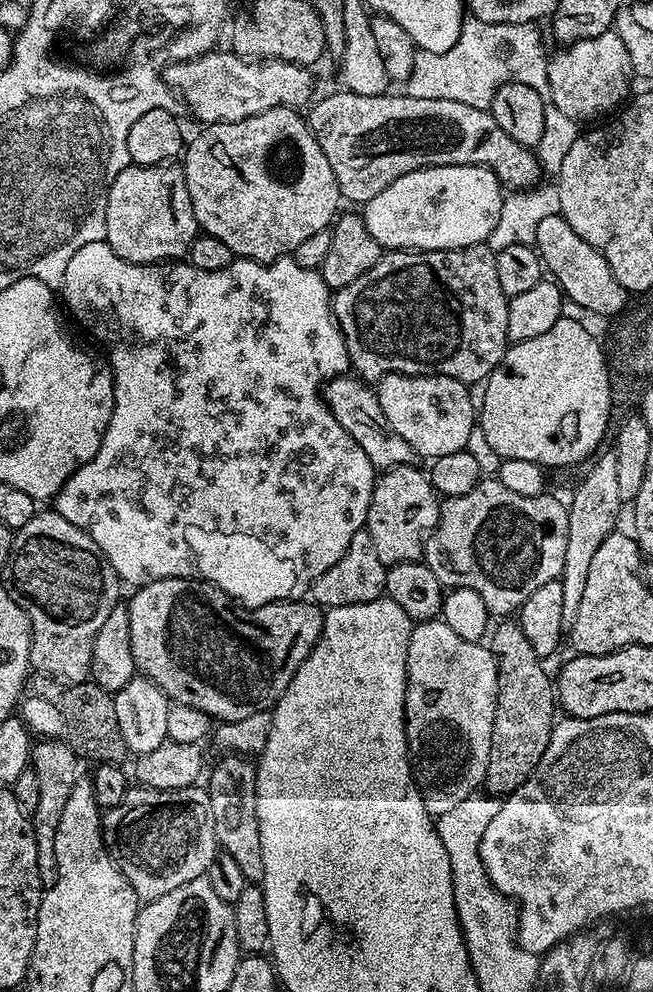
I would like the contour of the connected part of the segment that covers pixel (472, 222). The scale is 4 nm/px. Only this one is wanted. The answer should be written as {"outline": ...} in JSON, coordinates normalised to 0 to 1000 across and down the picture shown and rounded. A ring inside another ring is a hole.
{"outline":[[[691,165],[675,169],[642,169],[637,173],[622,175],[603,183],[597,183],[600,189],[600,234],[588,234],[588,242],[582,245],[582,238],[573,238],[573,244],[579,244],[588,252],[636,252],[639,254],[680,254],[686,250],[717,250],[721,246],[740,246],[746,243],[747,237],[757,232],[758,225],[763,224],[764,214],[769,212],[773,195],[764,179],[747,169],[740,169],[737,165]]]}

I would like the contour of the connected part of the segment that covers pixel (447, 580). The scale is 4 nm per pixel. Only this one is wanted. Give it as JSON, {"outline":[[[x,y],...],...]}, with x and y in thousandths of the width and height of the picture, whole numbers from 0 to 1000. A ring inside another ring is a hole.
{"outline":[[[764,482],[737,483],[732,490],[726,490],[726,494],[720,494],[720,498],[708,498],[706,500],[688,500],[674,509],[674,521],[671,522],[671,530],[658,537],[649,550],[648,568],[654,569],[658,575],[665,575],[665,583],[671,583],[671,587],[678,589],[681,594],[718,593],[726,595],[726,599],[732,599],[732,603],[738,603],[738,607],[747,612],[749,618],[760,623],[772,623],[779,619],[789,618],[806,607],[806,603],[812,603],[812,599],[818,599],[818,595],[824,595],[824,591],[836,591],[836,587],[844,585],[856,585],[861,579],[861,571],[867,567],[867,542],[870,541],[870,510],[861,503],[850,504],[841,498],[828,498],[825,500],[807,500],[806,498],[787,498],[787,494],[775,494],[775,490],[769,490]]]}

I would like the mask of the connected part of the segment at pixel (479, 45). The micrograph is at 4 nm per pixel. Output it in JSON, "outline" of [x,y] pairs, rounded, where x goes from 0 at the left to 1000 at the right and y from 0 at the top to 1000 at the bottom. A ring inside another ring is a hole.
{"outline":[[[727,18],[712,19],[704,37],[681,52],[639,51],[634,71],[622,86],[623,96],[634,99],[677,99],[689,103],[714,103],[743,111],[752,110],[757,95],[772,85],[799,83],[812,91],[844,98],[839,86],[841,57],[833,56],[833,40],[819,23],[752,24]]]}

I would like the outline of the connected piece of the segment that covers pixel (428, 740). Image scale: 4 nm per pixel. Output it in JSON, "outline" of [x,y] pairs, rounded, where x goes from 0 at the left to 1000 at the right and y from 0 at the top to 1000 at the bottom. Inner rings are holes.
{"outline":[[[678,624],[651,625],[626,636],[619,735],[625,745],[625,764],[631,768],[631,783],[637,785],[652,817],[665,825],[701,813],[701,808],[724,801],[740,791],[750,765],[763,683],[761,662],[752,653],[695,639],[695,635]]]}

